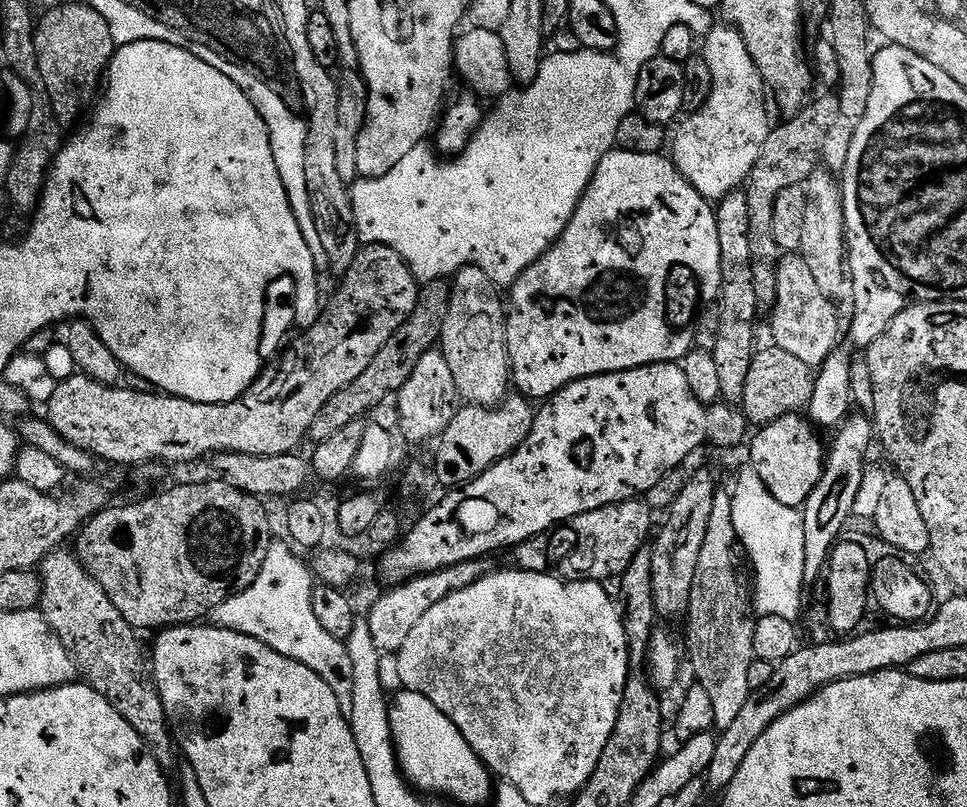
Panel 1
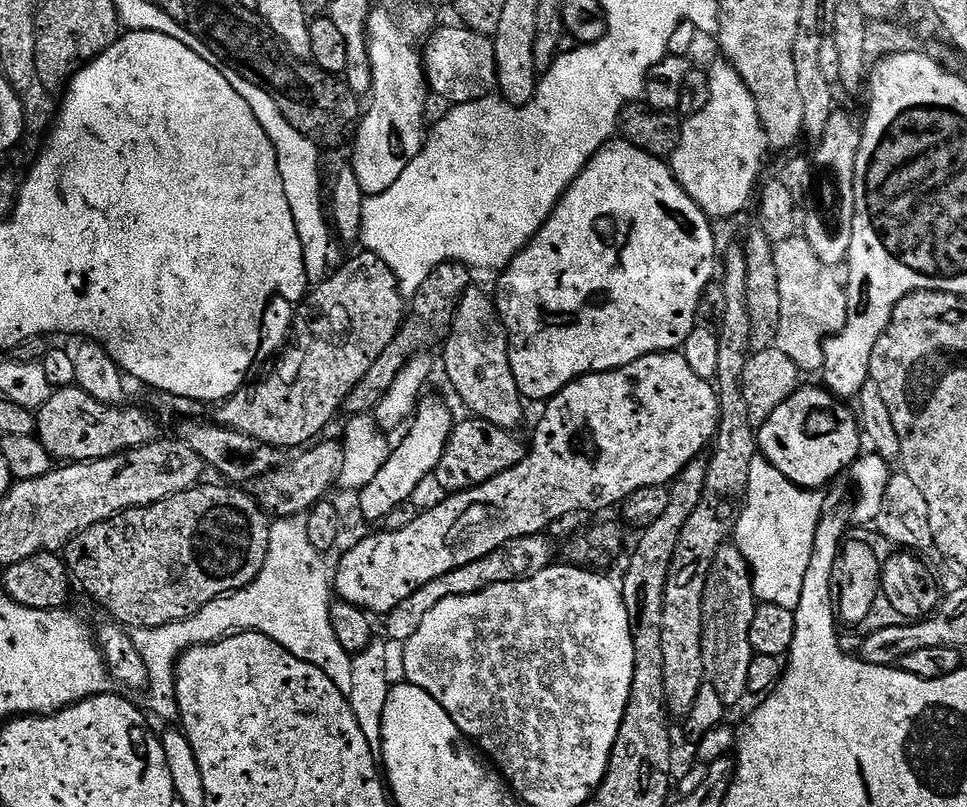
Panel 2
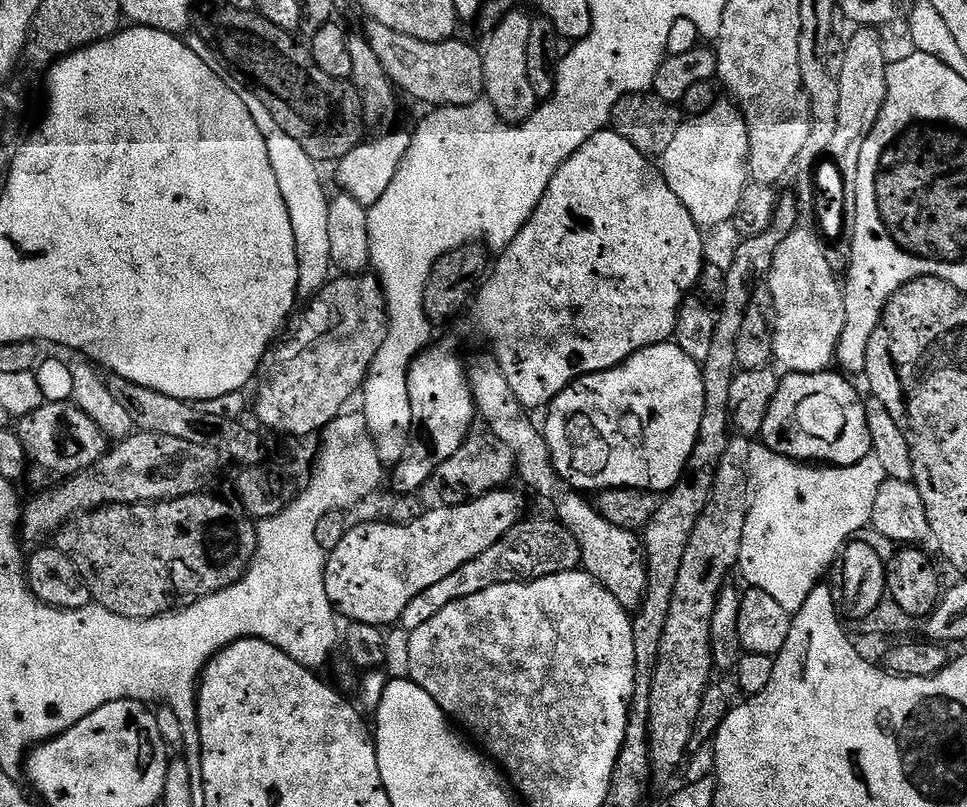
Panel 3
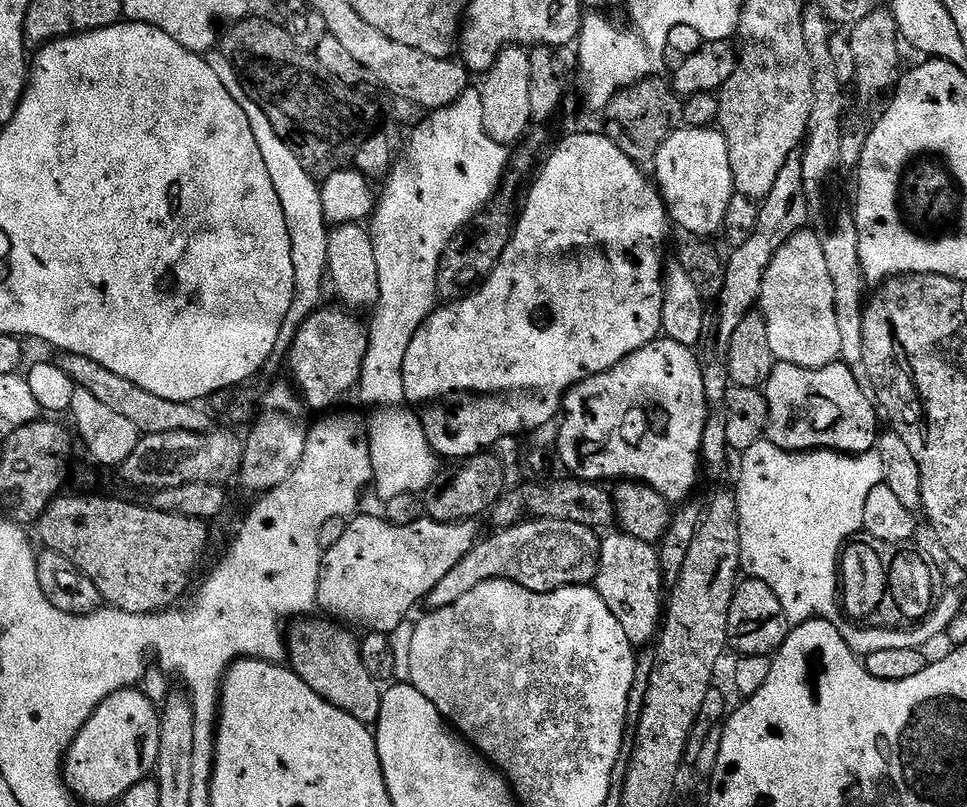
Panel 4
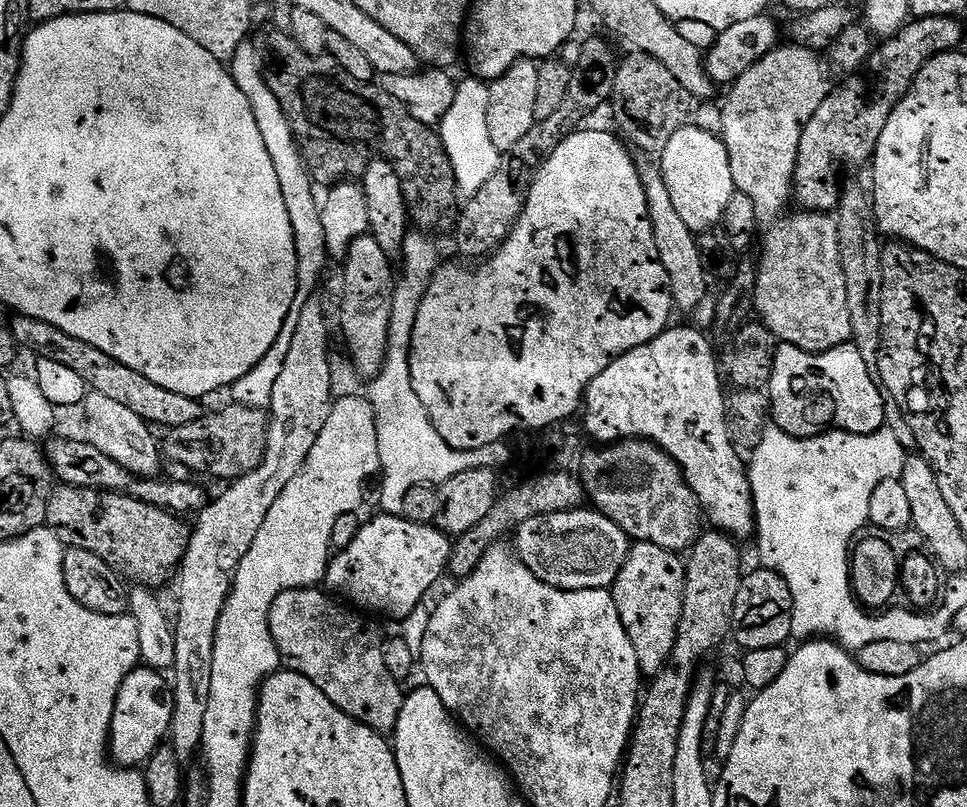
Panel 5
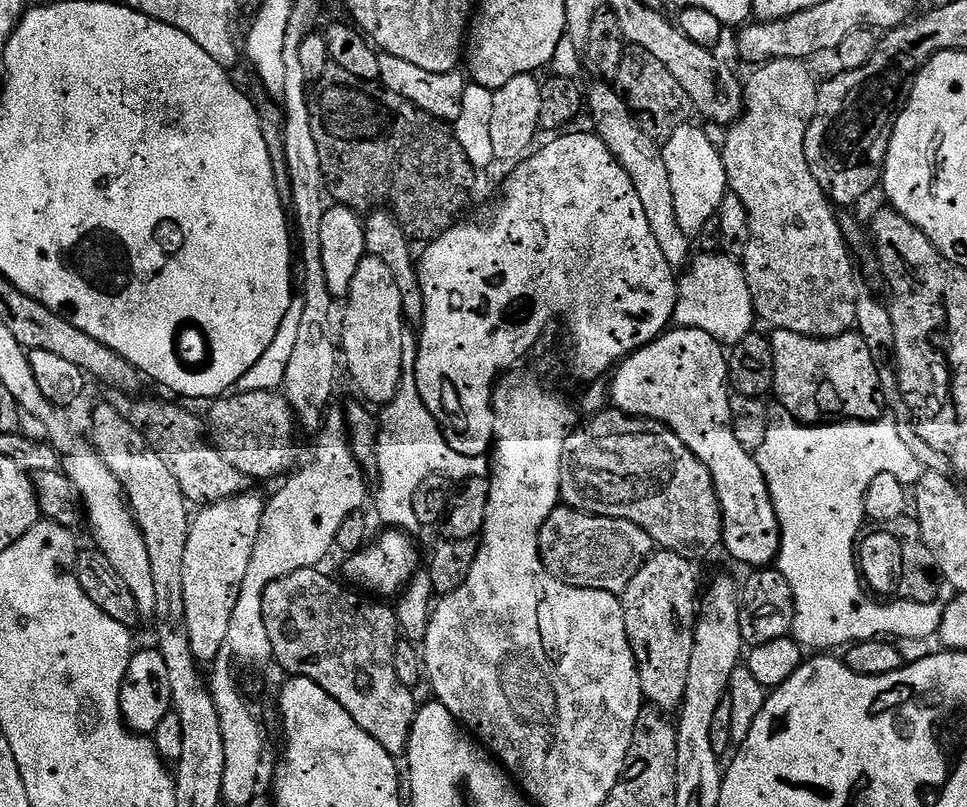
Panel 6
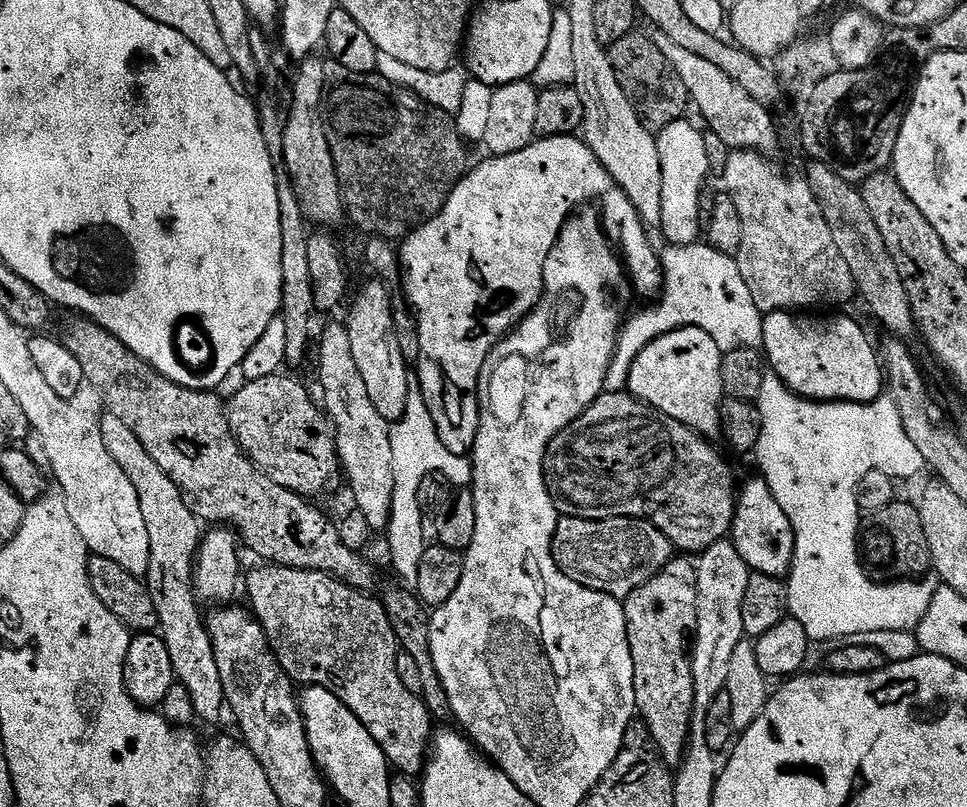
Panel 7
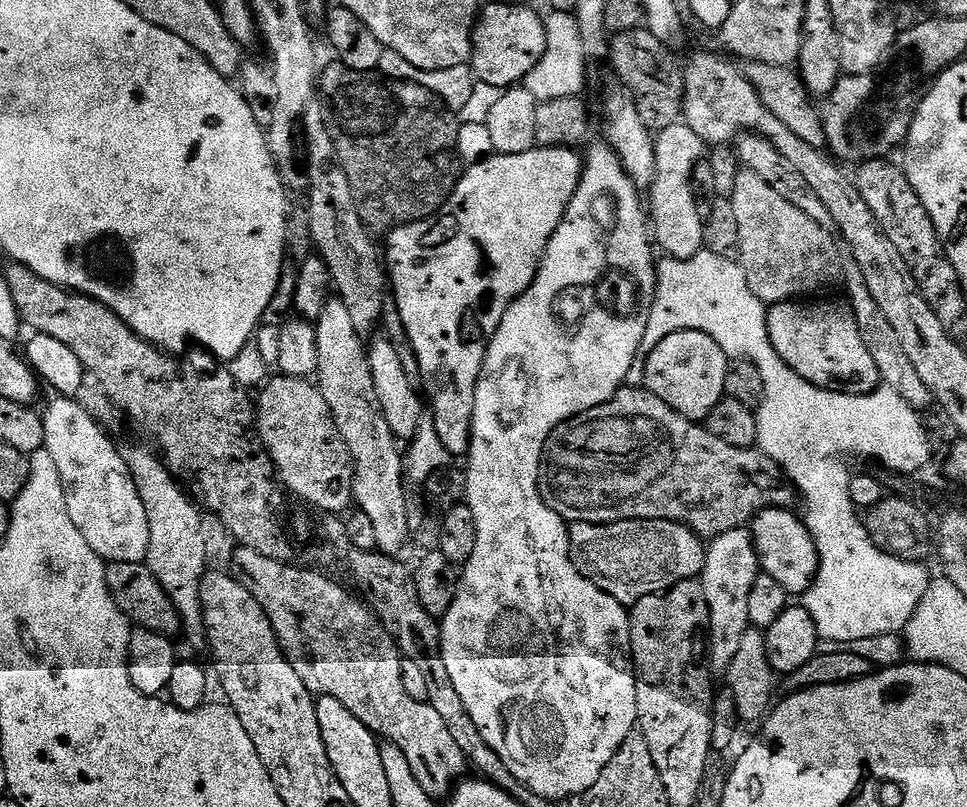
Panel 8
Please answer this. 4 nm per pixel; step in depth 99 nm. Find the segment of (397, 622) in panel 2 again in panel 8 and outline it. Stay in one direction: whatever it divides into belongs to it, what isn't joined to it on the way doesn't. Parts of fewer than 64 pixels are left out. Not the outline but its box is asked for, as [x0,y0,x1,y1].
[568,520,706,606]

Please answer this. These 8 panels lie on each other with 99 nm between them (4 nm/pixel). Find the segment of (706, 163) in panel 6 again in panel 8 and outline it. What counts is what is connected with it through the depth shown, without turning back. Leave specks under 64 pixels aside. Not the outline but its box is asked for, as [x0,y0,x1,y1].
[650,122,706,260]

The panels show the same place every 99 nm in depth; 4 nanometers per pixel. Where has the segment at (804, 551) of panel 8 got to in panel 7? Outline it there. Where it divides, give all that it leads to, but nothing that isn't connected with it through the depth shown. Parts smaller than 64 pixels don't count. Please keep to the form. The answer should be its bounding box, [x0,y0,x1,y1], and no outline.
[730,478,796,578]

